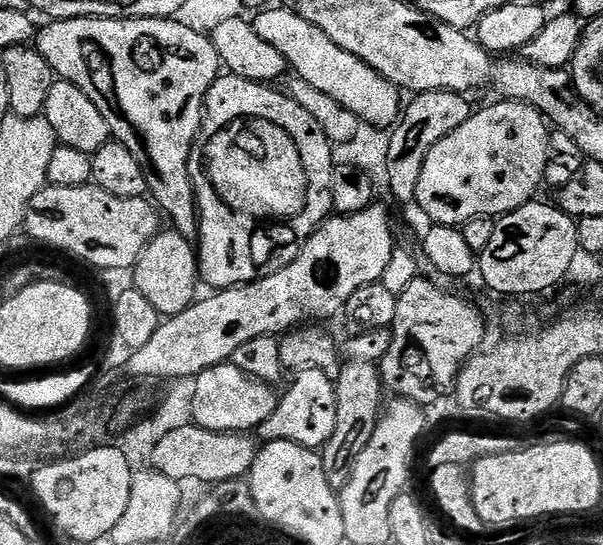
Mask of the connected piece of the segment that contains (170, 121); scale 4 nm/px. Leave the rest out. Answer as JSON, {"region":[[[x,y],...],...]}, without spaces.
{"region":[[[73,17],[63,21],[50,19],[45,23],[47,25],[43,29],[41,26],[36,33],[38,53],[44,55],[44,59],[48,59],[48,63],[54,68],[55,74],[61,80],[72,82],[80,91],[84,91],[84,95],[88,95],[88,99],[92,99],[92,103],[96,103],[100,115],[104,115],[104,119],[108,123],[113,140],[120,142],[124,147],[128,147],[135,159],[142,164],[143,170],[146,172],[149,196],[153,198],[157,208],[165,216],[166,213],[170,216],[169,224],[172,228],[180,235],[191,239],[197,238],[198,201],[194,198],[194,184],[190,178],[190,170],[188,168],[190,150],[194,148],[194,141],[198,137],[198,128],[202,125],[202,110],[206,104],[206,92],[214,86],[215,81],[220,76],[220,70],[223,68],[223,63],[218,58],[216,47],[211,43],[209,36],[205,33],[191,31],[191,29],[182,26],[177,19],[167,19],[164,17],[127,17],[125,19],[120,17]]]}

